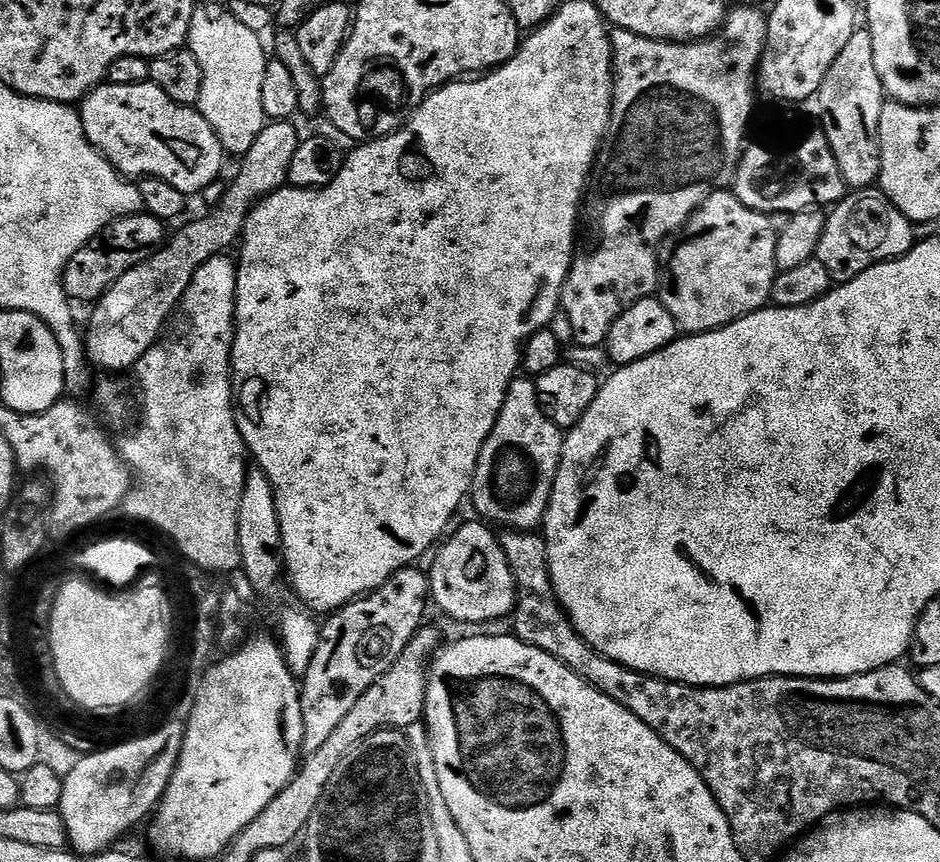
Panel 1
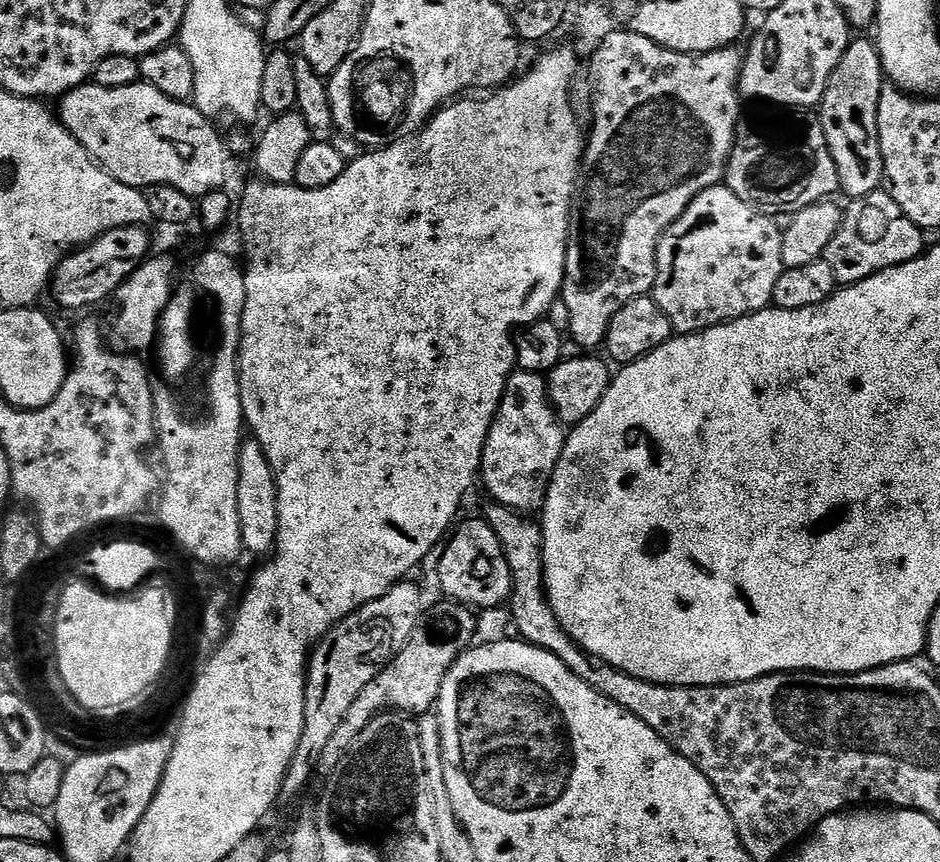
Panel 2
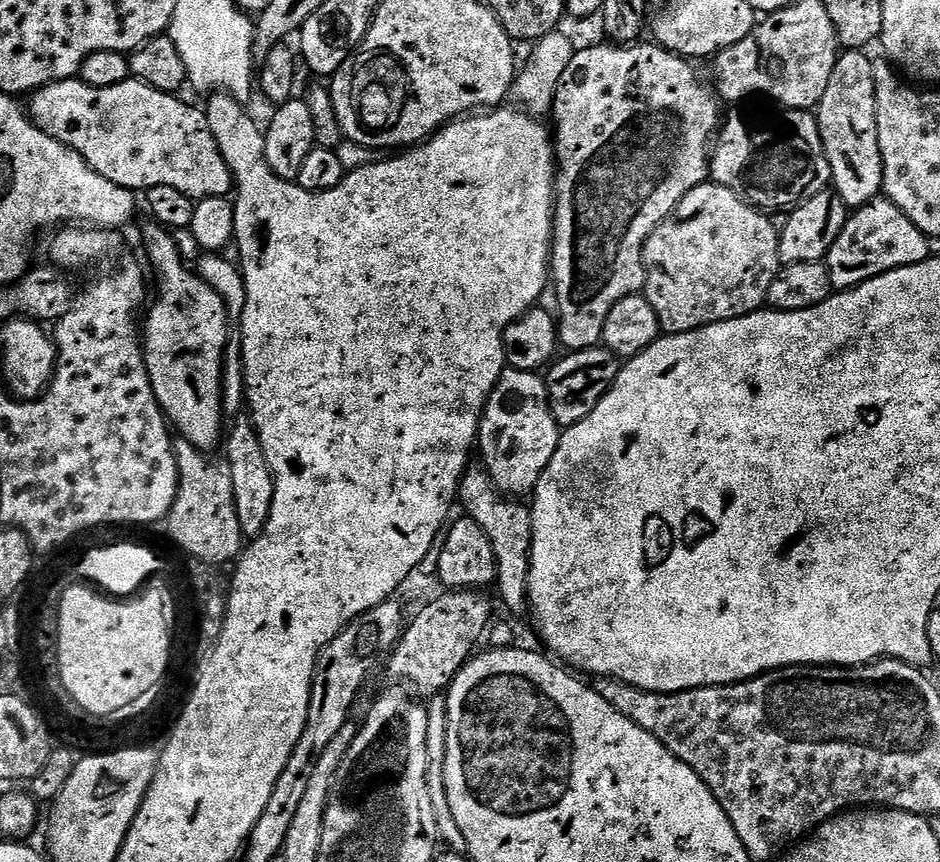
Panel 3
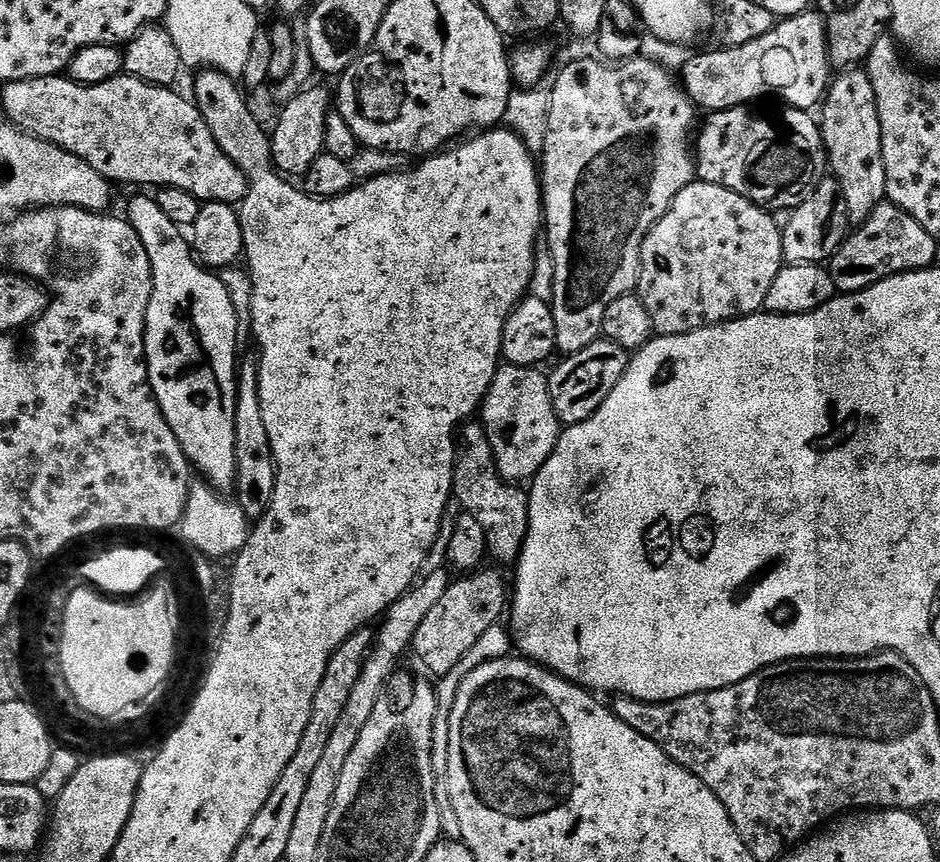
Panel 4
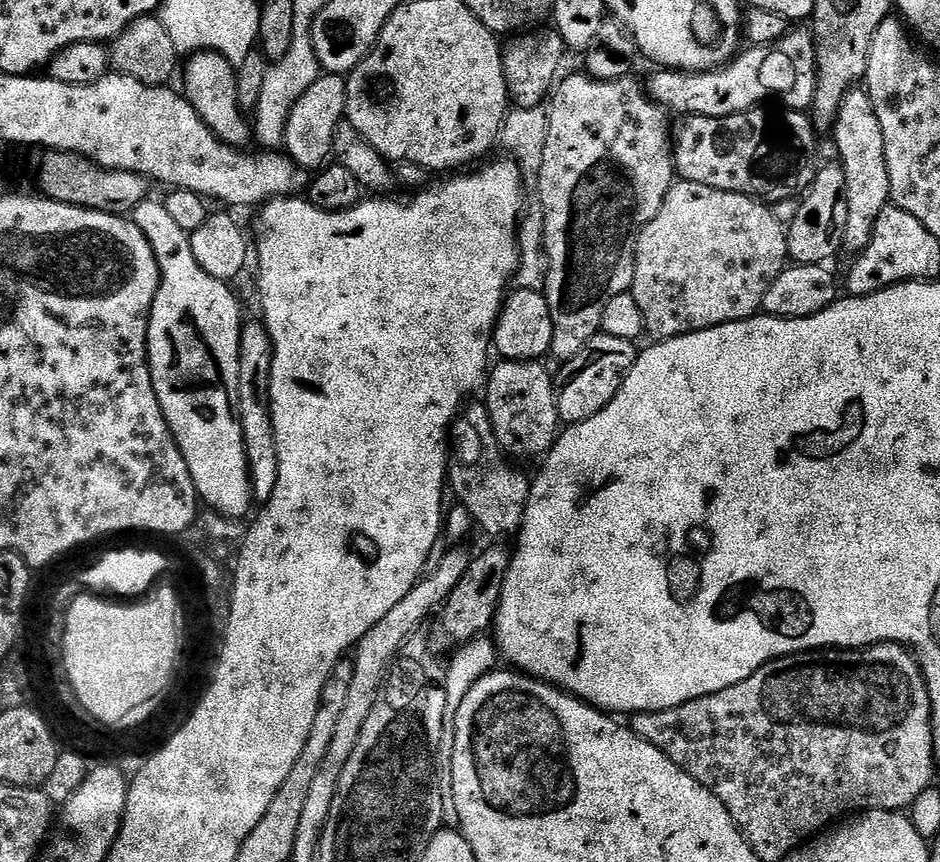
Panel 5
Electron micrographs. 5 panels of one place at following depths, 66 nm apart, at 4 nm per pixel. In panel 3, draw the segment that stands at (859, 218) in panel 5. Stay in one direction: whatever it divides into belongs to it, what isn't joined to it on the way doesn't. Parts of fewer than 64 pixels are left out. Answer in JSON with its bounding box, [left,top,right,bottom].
[818,50,884,210]

